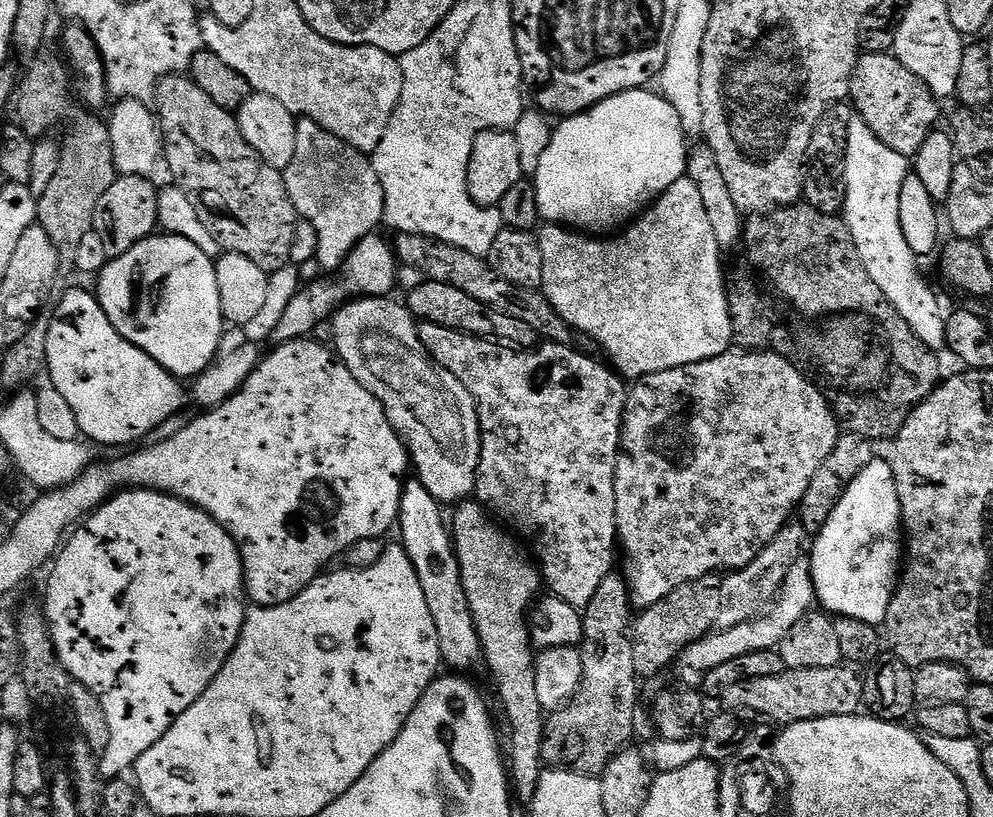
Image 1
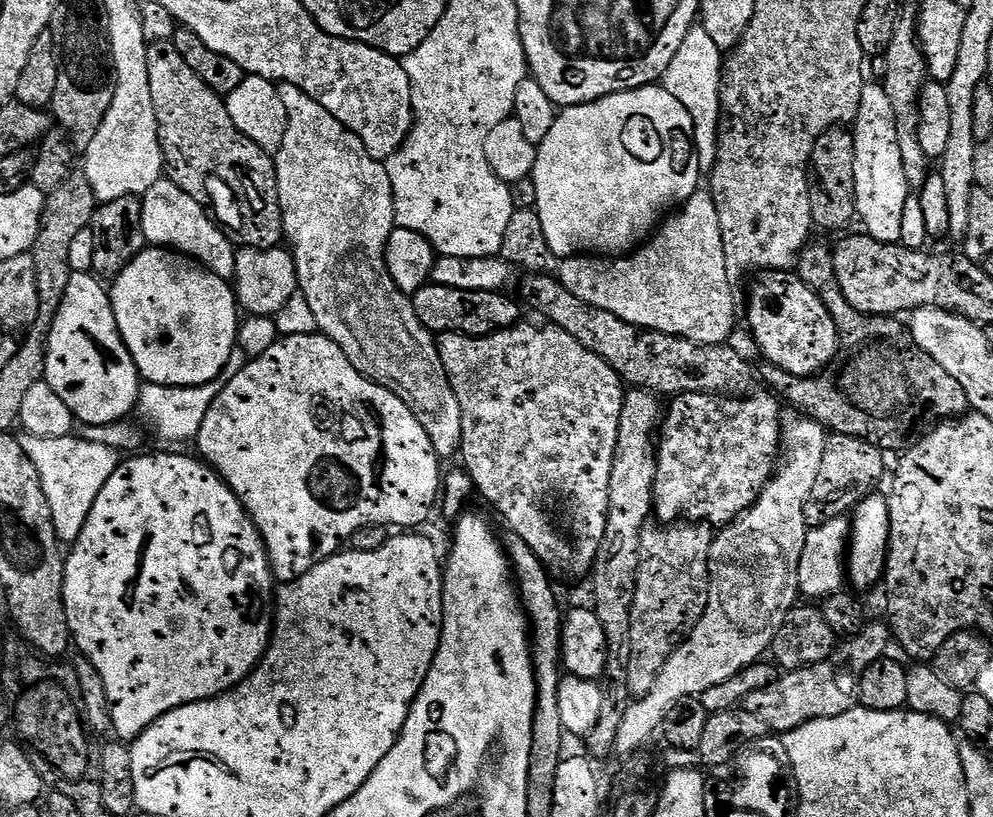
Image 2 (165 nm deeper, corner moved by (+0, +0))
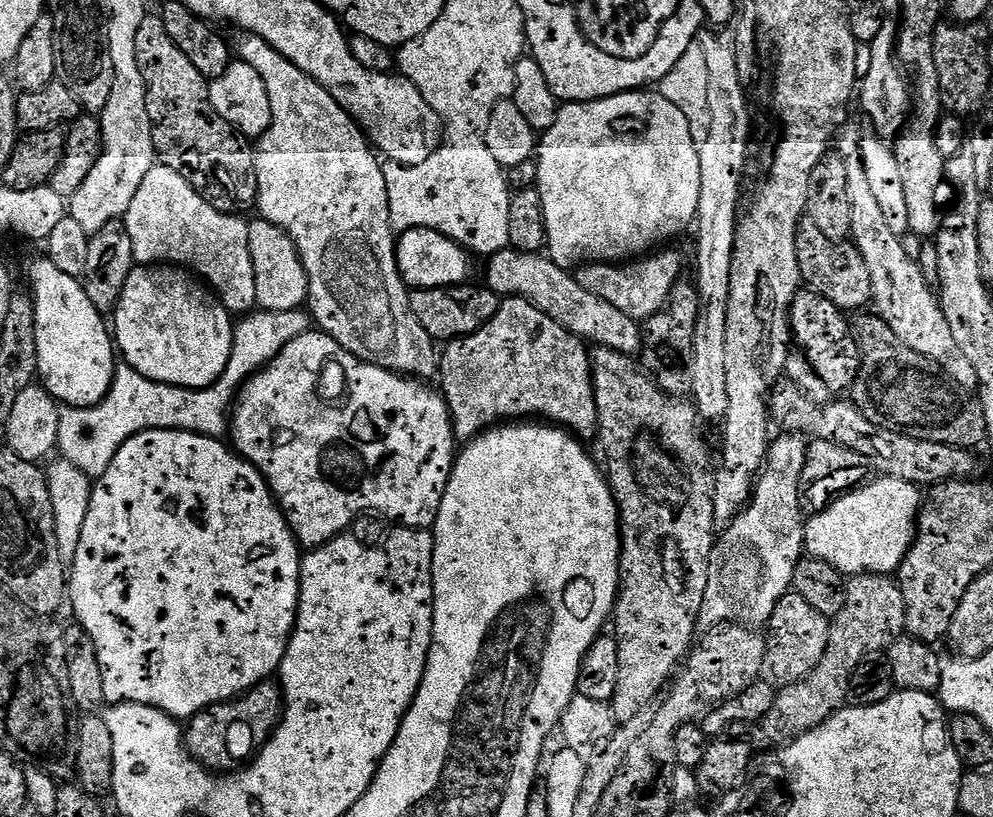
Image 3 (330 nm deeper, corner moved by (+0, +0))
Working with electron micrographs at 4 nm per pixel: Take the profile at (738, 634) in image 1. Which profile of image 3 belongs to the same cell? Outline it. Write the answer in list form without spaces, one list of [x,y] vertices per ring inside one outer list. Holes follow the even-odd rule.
[[[881,475],[880,481],[869,482],[851,492],[847,492],[838,502],[834,502],[824,512],[807,517],[804,525],[804,545],[812,560],[821,560],[837,568],[848,578],[865,574],[887,576],[895,573],[904,563],[918,531],[918,513],[921,489],[915,484],[899,480],[893,476]]]

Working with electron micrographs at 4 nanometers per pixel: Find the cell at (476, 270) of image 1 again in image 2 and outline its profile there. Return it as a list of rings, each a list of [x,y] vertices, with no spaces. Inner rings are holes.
[[[528,274],[525,275],[524,285],[520,292],[528,299],[528,304],[540,316],[545,316],[549,325],[566,330],[570,338],[574,338],[586,348],[602,358],[611,368],[618,373],[621,381],[633,389],[645,389],[650,393],[675,398],[686,394],[706,394],[707,396],[718,396],[721,398],[743,398],[753,391],[752,388],[752,368],[735,352],[728,348],[727,343],[723,344],[695,344],[681,336],[671,336],[662,334],[654,330],[639,328],[633,324],[622,322],[614,314],[606,310],[598,310],[598,306],[590,306],[582,302],[570,290],[561,286],[559,279],[555,275],[548,274]]]

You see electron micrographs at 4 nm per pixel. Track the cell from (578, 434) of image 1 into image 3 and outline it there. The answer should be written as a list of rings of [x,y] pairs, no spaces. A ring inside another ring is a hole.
[[[521,296],[501,299],[498,314],[494,314],[488,324],[469,336],[447,341],[445,348],[448,349],[444,356],[442,352],[438,360],[438,381],[444,401],[448,403],[452,428],[460,442],[475,440],[505,422],[520,422],[525,418],[543,418],[580,438],[597,435],[598,410],[589,345],[554,322],[554,318],[550,318],[541,308],[535,308],[529,300]]]

